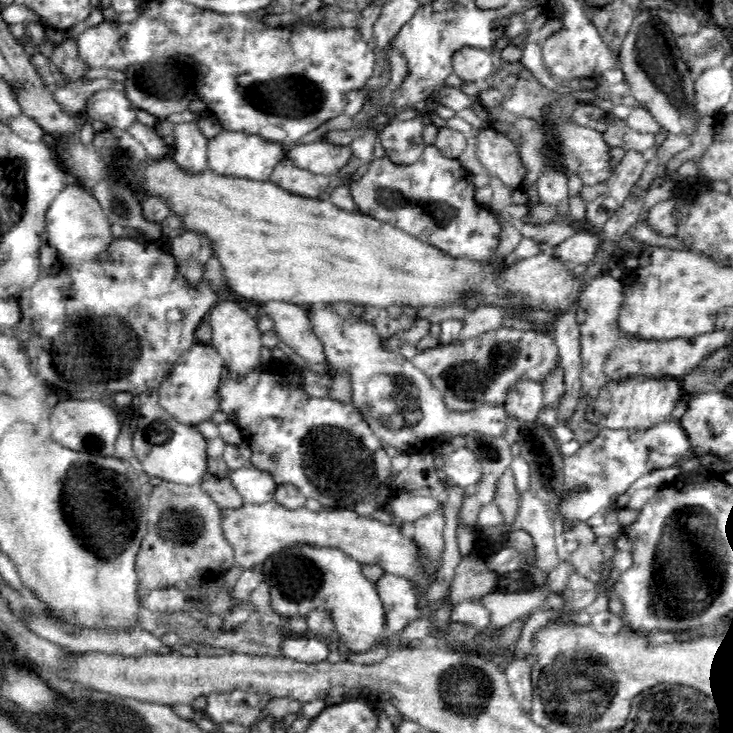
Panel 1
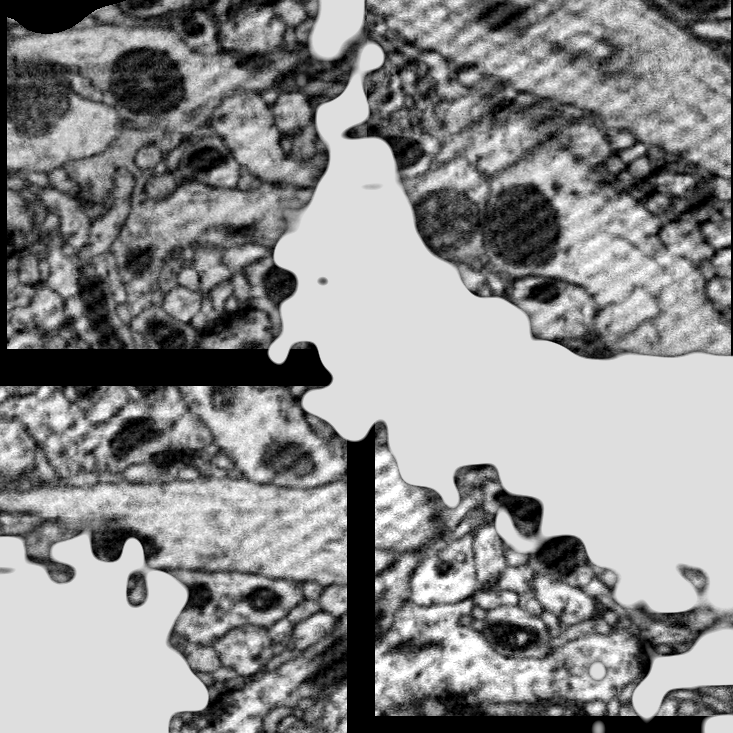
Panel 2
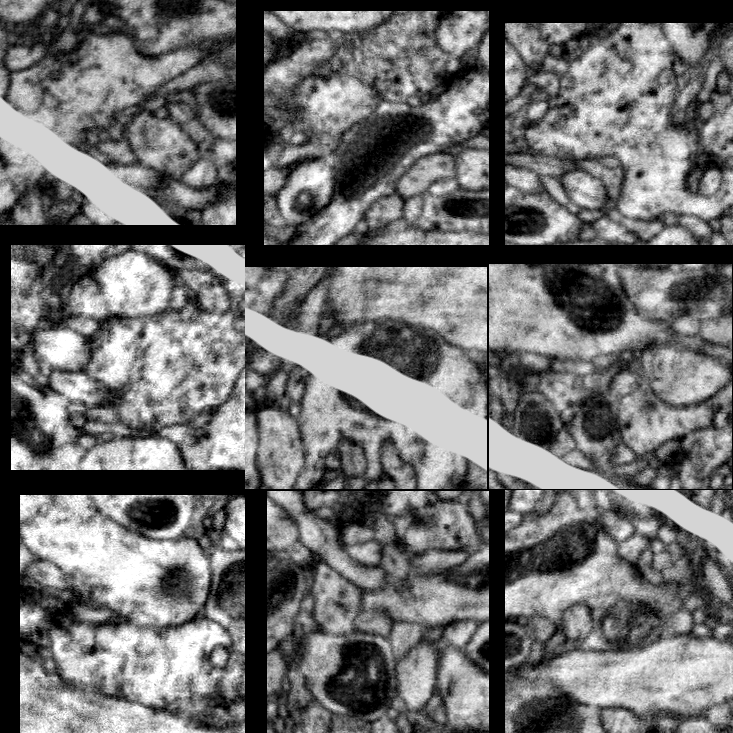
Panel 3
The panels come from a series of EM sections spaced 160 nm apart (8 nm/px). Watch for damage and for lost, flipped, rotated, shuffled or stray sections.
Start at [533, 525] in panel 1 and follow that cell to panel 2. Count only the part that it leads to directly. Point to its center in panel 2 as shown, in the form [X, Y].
[74, 226]

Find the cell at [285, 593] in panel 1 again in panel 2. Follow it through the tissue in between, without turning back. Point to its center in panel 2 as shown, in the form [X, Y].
[245, 122]

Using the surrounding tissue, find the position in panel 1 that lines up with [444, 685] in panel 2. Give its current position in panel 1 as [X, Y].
[253, 56]

